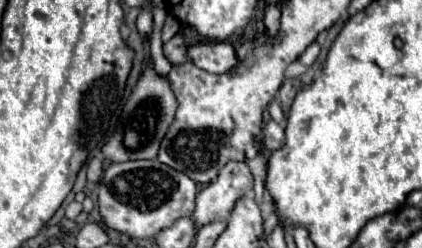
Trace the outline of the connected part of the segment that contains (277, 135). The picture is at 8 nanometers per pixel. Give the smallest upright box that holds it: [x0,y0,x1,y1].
[264,120,284,150]

